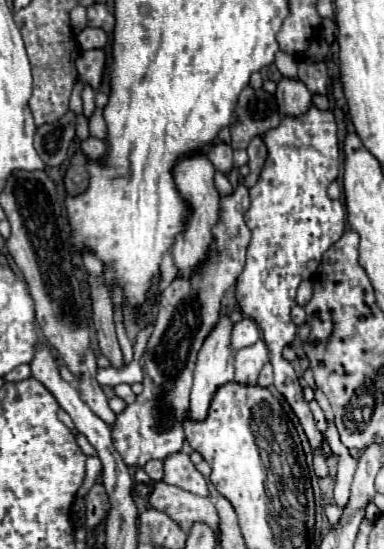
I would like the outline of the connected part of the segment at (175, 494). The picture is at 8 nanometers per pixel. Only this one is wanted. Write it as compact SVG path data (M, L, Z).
M160 481L160 483L154 483L148 503L150 507L172 517L186 533L190 525L196 521L204 521L210 527L218 529L218 513L208 497L194 495L190 491L182 491L180 487Z

